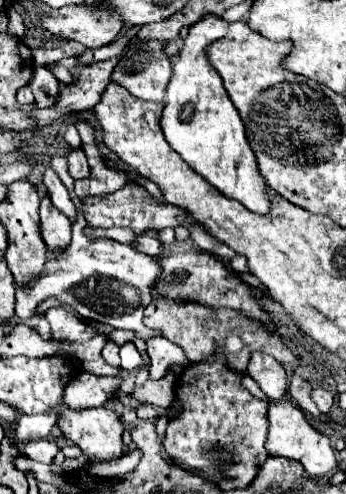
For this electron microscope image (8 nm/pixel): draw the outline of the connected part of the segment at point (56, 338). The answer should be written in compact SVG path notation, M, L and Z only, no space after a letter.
M62 306L50 308L44 316L52 330L52 342L78 342L80 338L90 340L98 334L98 330L90 322L64 310Z

